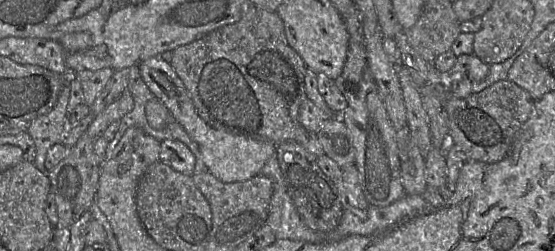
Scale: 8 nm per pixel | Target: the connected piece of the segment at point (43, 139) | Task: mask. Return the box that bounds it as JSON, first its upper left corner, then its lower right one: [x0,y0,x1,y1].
[27,72,71,172]

